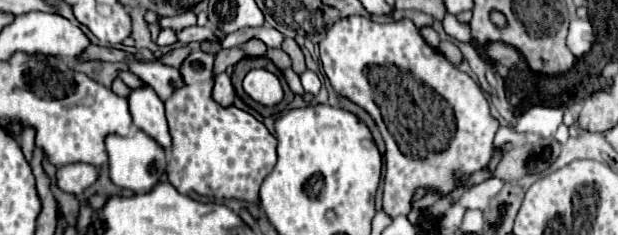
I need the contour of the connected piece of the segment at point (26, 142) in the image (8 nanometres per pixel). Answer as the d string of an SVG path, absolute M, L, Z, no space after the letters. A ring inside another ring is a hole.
M31 128L24 130L19 137L19 142L25 159L27 159L27 162L30 165L35 149L35 131Z

